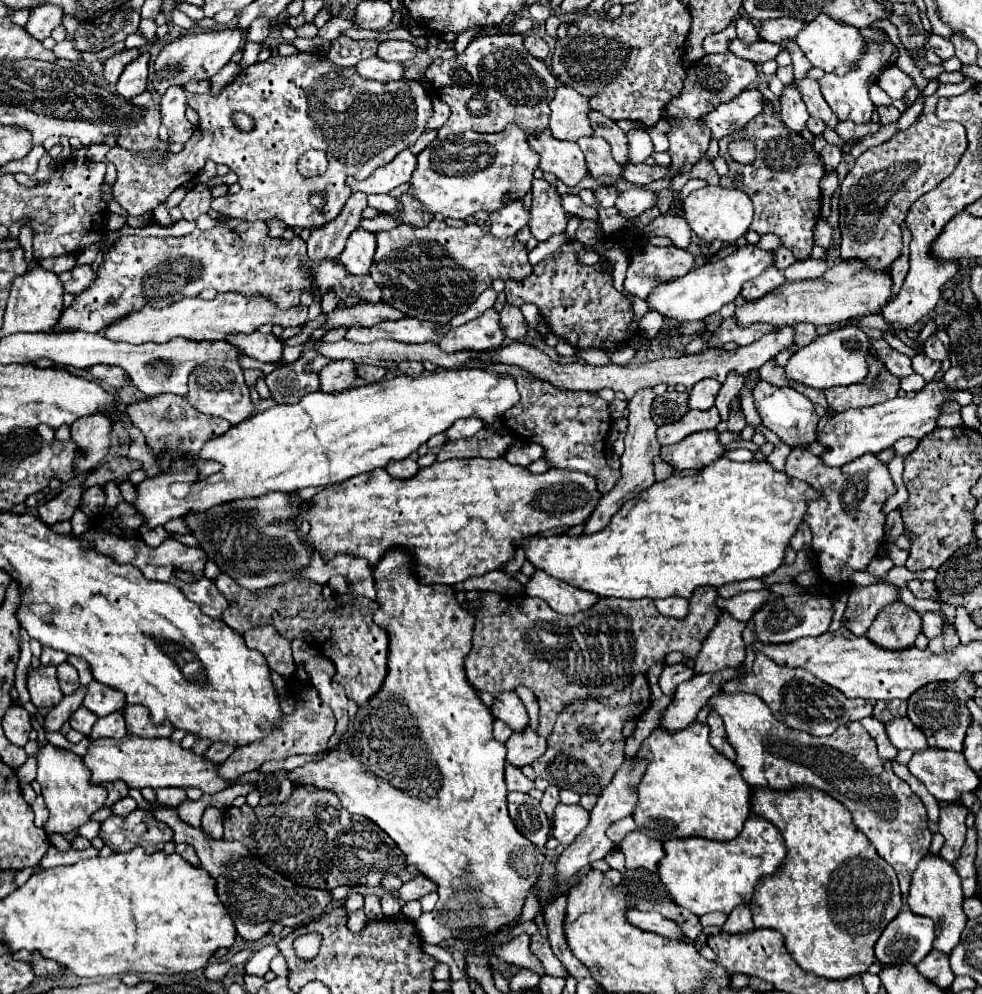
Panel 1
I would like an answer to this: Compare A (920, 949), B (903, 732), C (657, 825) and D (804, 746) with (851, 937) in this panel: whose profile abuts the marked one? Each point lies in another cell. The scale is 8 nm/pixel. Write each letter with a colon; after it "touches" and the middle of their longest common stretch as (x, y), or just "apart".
A: touches (881, 932)
B: apart
C: touches (751, 802)
D: touches (851, 821)

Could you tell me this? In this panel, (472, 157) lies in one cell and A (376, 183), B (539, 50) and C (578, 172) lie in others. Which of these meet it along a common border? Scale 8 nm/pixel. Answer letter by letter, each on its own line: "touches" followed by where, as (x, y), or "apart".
A: touches (414, 169)
B: apart
C: touches (533, 151)

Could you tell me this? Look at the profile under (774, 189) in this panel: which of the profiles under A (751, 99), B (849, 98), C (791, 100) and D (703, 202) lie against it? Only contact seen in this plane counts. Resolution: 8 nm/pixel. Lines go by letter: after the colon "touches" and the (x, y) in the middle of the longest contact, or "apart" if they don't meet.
A: touches (746, 123)
B: apart
C: touches (787, 126)
D: touches (747, 195)

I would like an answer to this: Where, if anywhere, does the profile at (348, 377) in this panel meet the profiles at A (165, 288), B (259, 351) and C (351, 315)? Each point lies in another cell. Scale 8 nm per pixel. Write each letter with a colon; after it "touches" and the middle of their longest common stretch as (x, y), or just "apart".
A: apart
B: apart
C: apart

